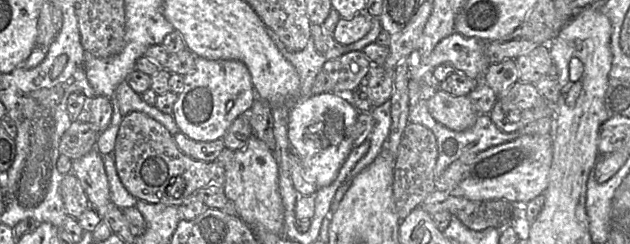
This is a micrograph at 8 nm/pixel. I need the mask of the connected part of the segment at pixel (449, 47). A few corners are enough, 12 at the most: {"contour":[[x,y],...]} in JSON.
{"contour":[[454,31],[428,57],[408,57],[410,79],[441,64],[483,79],[490,65],[485,42]]}

